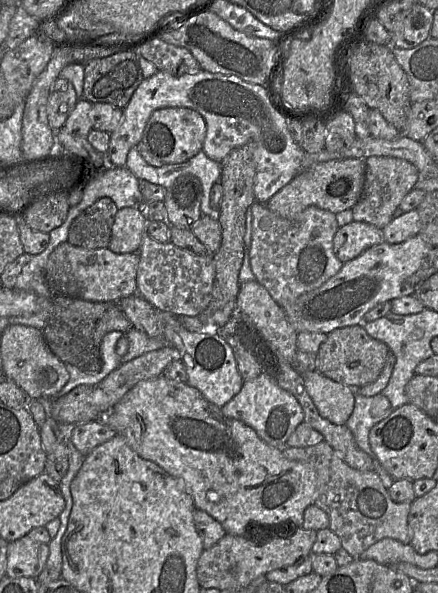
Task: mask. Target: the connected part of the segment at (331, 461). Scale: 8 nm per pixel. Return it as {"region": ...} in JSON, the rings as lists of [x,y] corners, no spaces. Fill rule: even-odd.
{"region":[[[326,442],[310,447],[282,448],[284,456],[292,461],[310,464],[317,476],[317,495],[314,505],[325,511],[331,529],[341,541],[342,548],[352,557],[359,558],[370,546],[382,539],[411,543],[408,515],[411,503],[394,502],[378,473],[351,468]]]}

